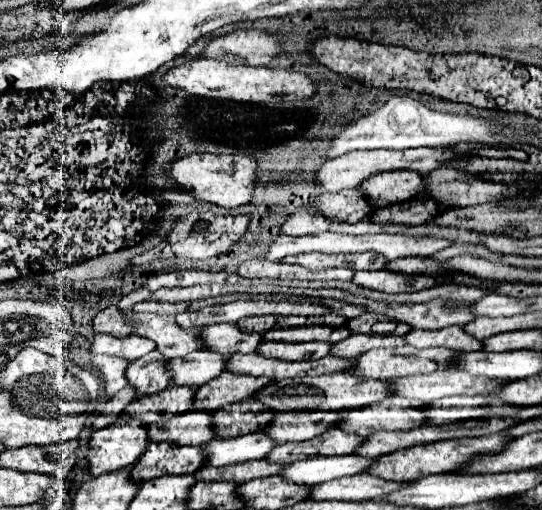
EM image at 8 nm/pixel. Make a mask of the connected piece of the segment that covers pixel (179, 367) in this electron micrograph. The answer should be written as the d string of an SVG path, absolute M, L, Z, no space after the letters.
M213 350L193 352L193 360L171 360L169 370L173 372L173 384L201 386L207 380L221 376L227 370L231 354L219 354Z

